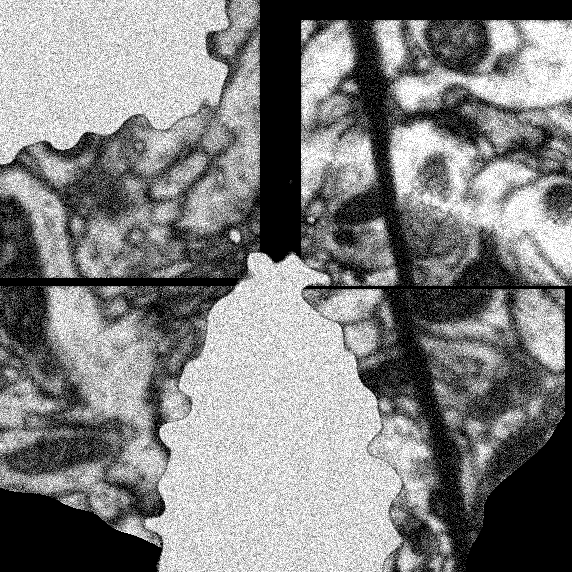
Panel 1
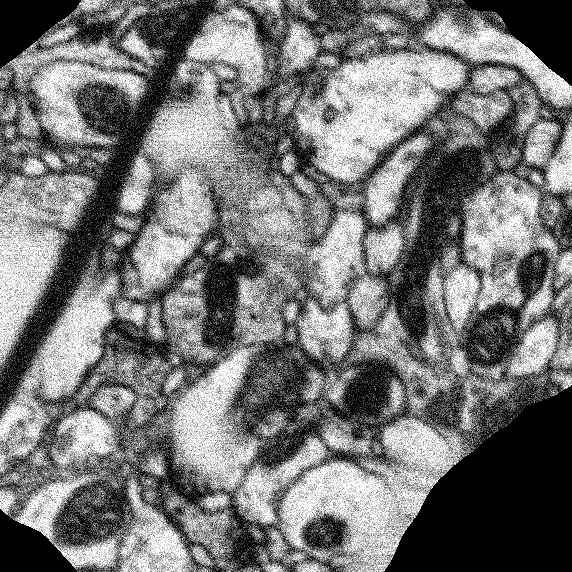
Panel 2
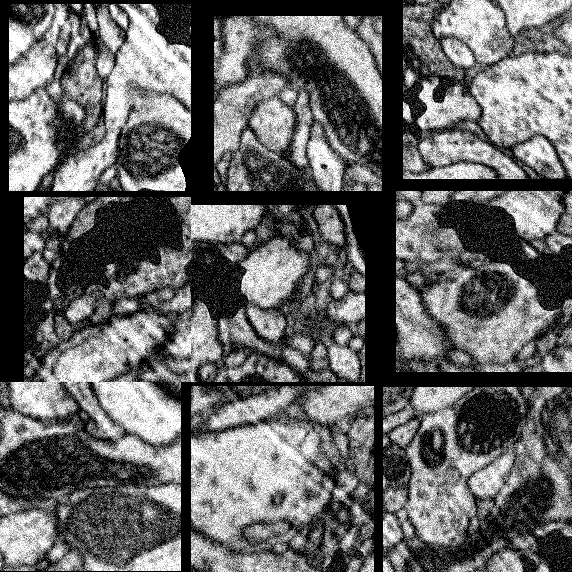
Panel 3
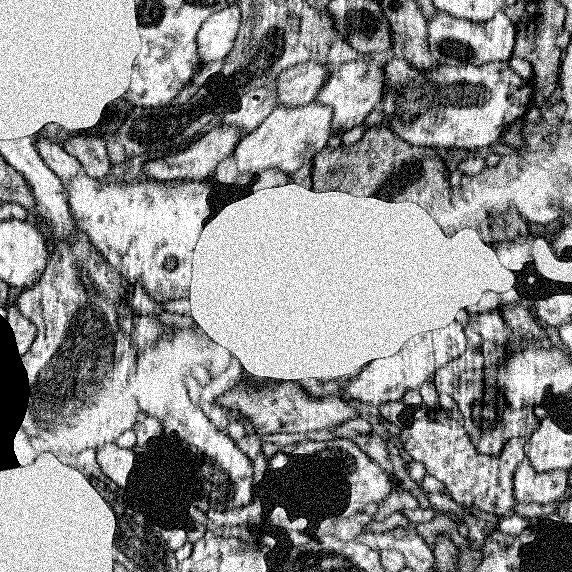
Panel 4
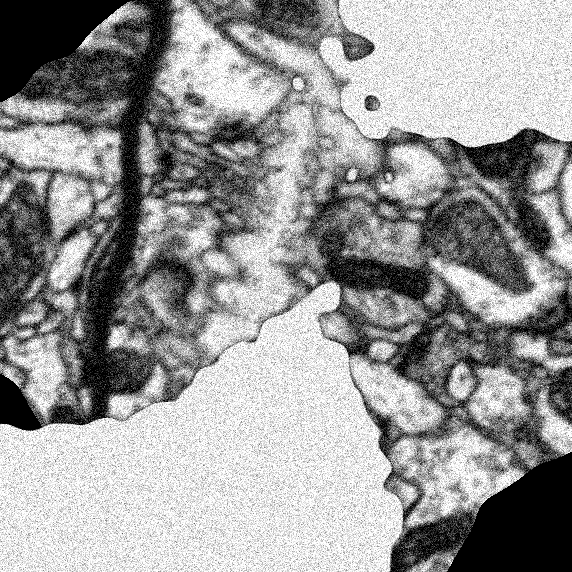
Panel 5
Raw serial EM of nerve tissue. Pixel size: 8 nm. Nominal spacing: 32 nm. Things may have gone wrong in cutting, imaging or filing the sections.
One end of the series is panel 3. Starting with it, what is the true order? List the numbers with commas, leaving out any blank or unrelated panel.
3, 1, 5, 2, 4

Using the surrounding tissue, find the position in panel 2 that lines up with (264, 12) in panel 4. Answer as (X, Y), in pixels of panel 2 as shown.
(437, 344)

